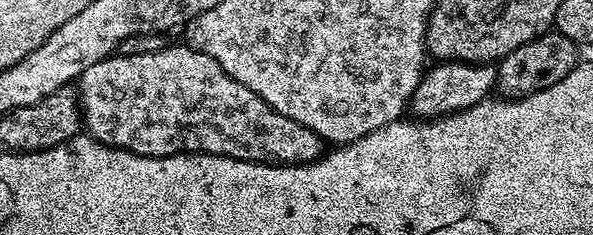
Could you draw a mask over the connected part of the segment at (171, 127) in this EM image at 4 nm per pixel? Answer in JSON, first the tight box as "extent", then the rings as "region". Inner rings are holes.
{"extent":[76,44,324,164],"region":[[[167,44],[163,50],[144,52],[136,56],[124,56],[123,54],[115,53],[109,58],[100,60],[92,68],[85,70],[81,78],[77,79],[76,93],[80,99],[80,109],[85,129],[93,137],[105,142],[106,145],[115,146],[121,150],[130,150],[134,154],[143,154],[153,158],[167,158],[173,154],[201,151],[203,154],[223,154],[229,158],[239,158],[245,162],[297,164],[300,162],[313,162],[315,158],[322,157],[324,153],[322,137],[316,132],[312,132],[312,128],[304,128],[304,124],[296,124],[296,120],[288,120],[288,116],[280,116],[280,112],[276,112],[276,108],[272,108],[264,100],[260,100],[260,96],[256,96],[256,92],[244,88],[244,84],[240,84],[235,78],[228,76],[228,72],[224,72],[224,68],[220,68],[220,64],[216,64],[214,58],[209,58],[201,50],[192,50],[185,44],[179,44],[179,46]],[[198,117],[202,117],[202,139],[194,138],[194,121]]]}

